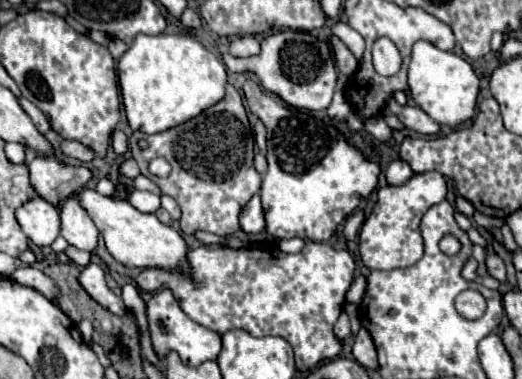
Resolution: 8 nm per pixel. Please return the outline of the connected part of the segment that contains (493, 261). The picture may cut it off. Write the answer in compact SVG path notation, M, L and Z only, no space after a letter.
M488 253L488 257L486 257L486 265L488 265L488 273L490 273L490 277L498 279L500 283L506 279L506 267L504 267L504 261L502 261L496 253Z

